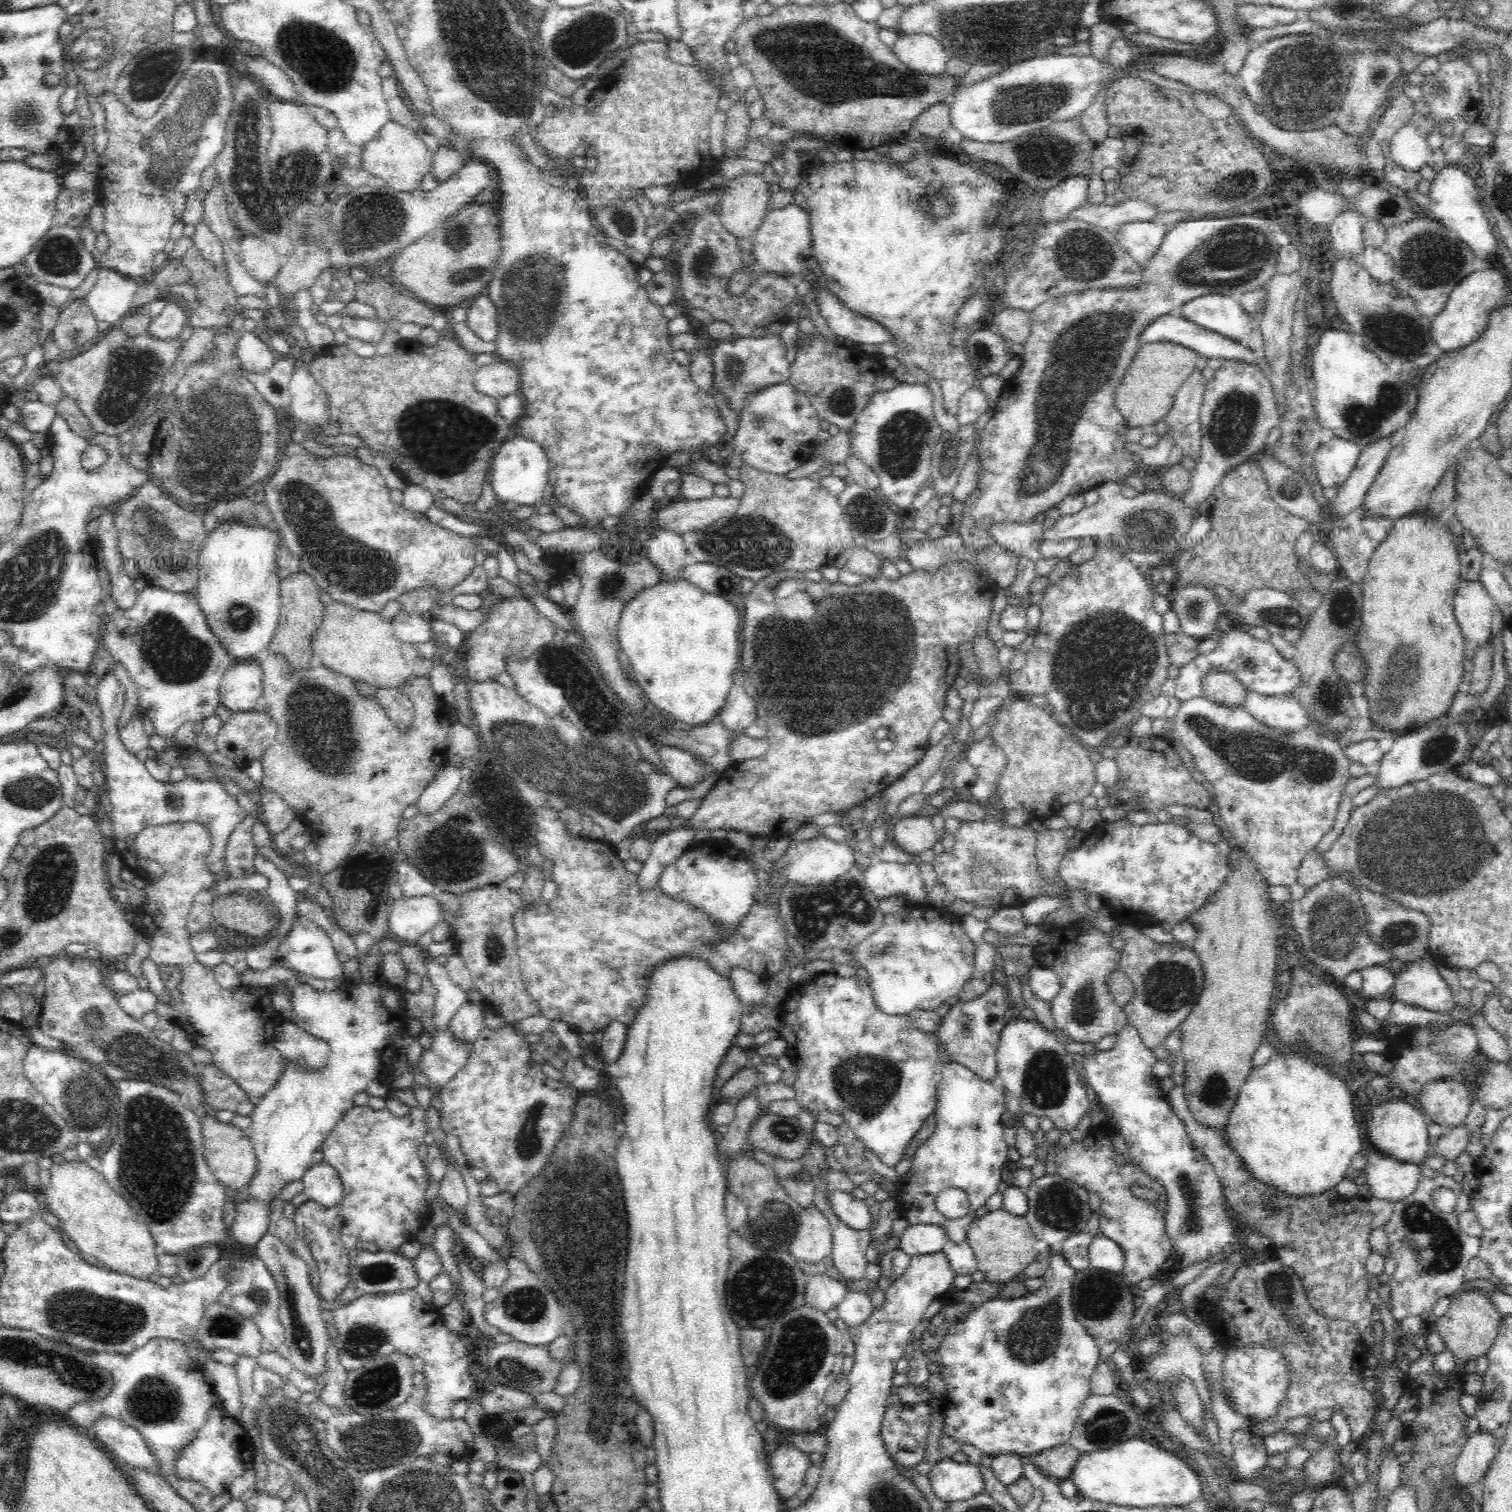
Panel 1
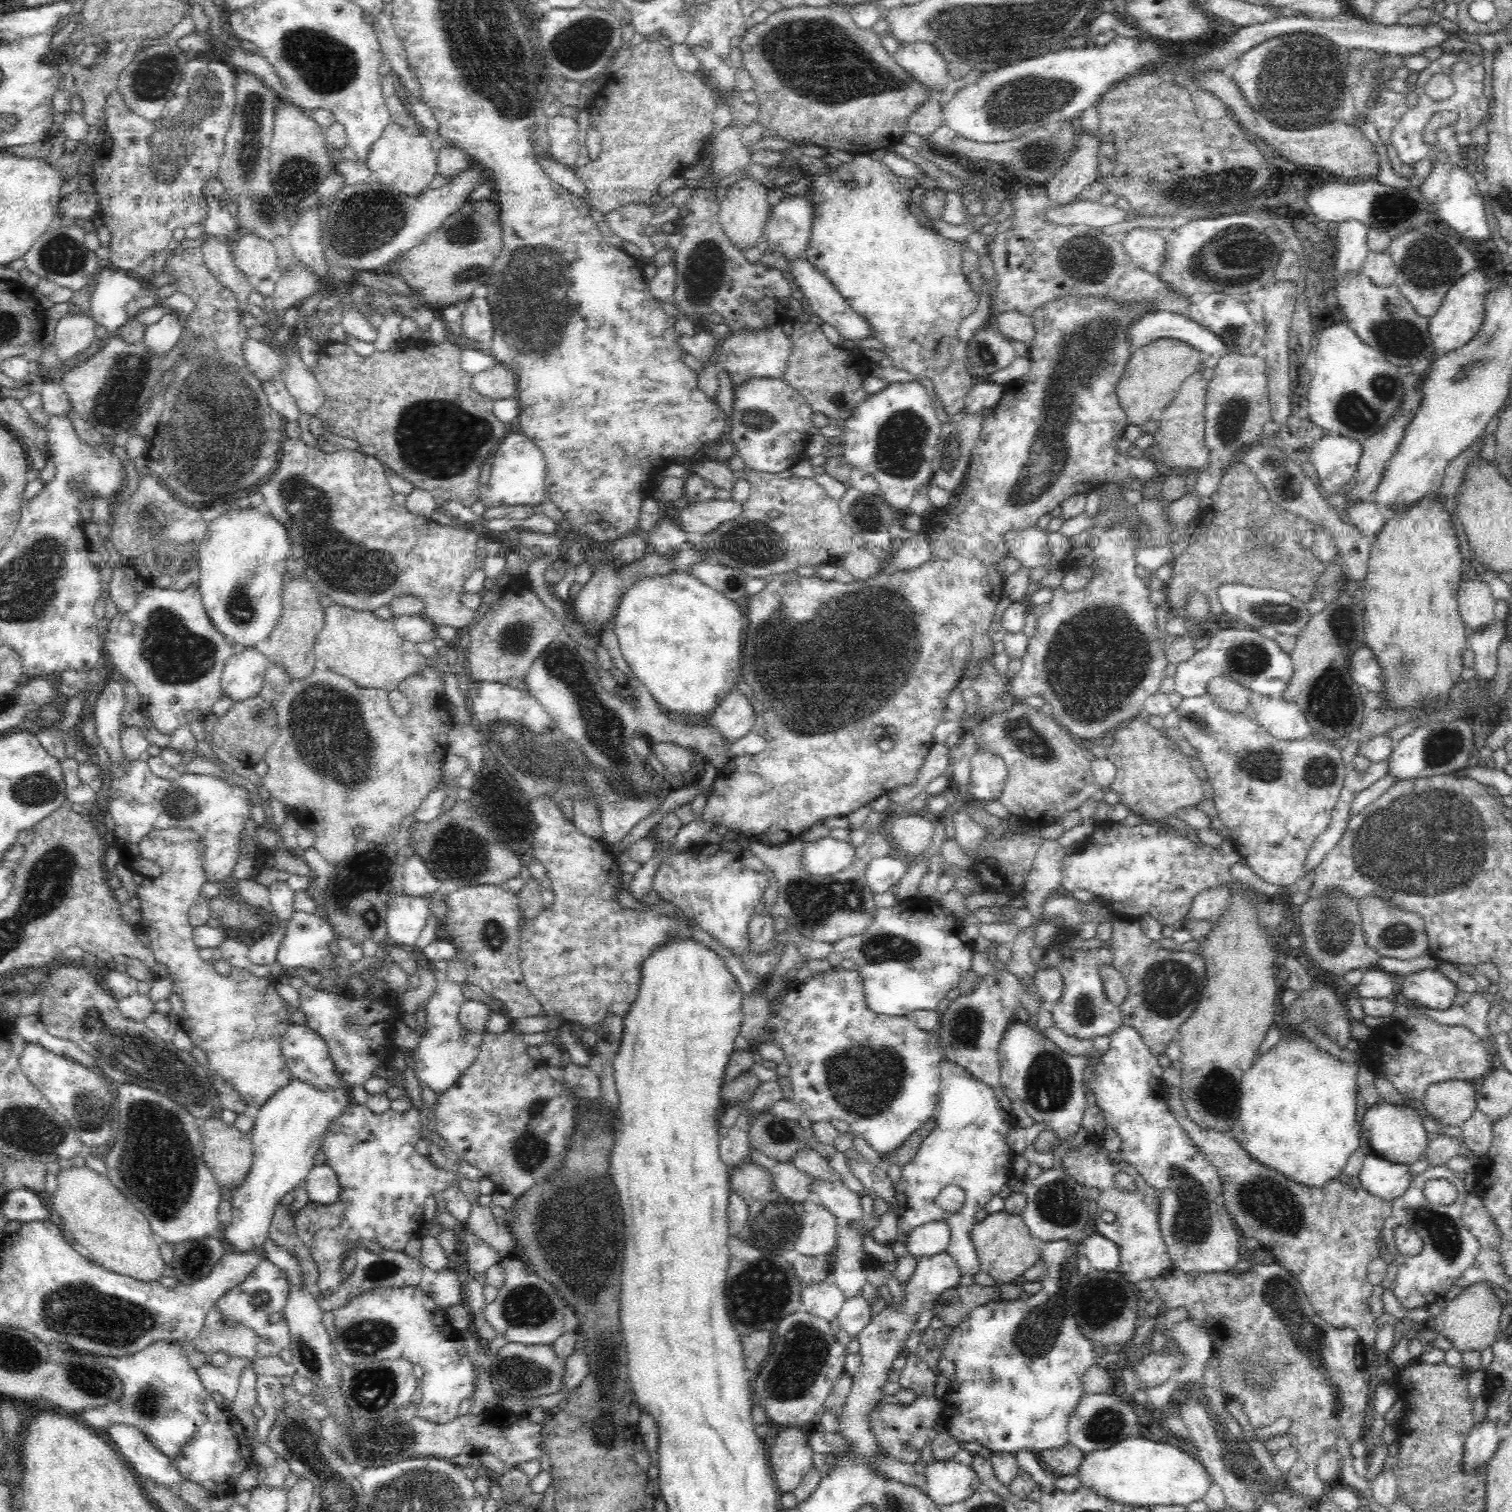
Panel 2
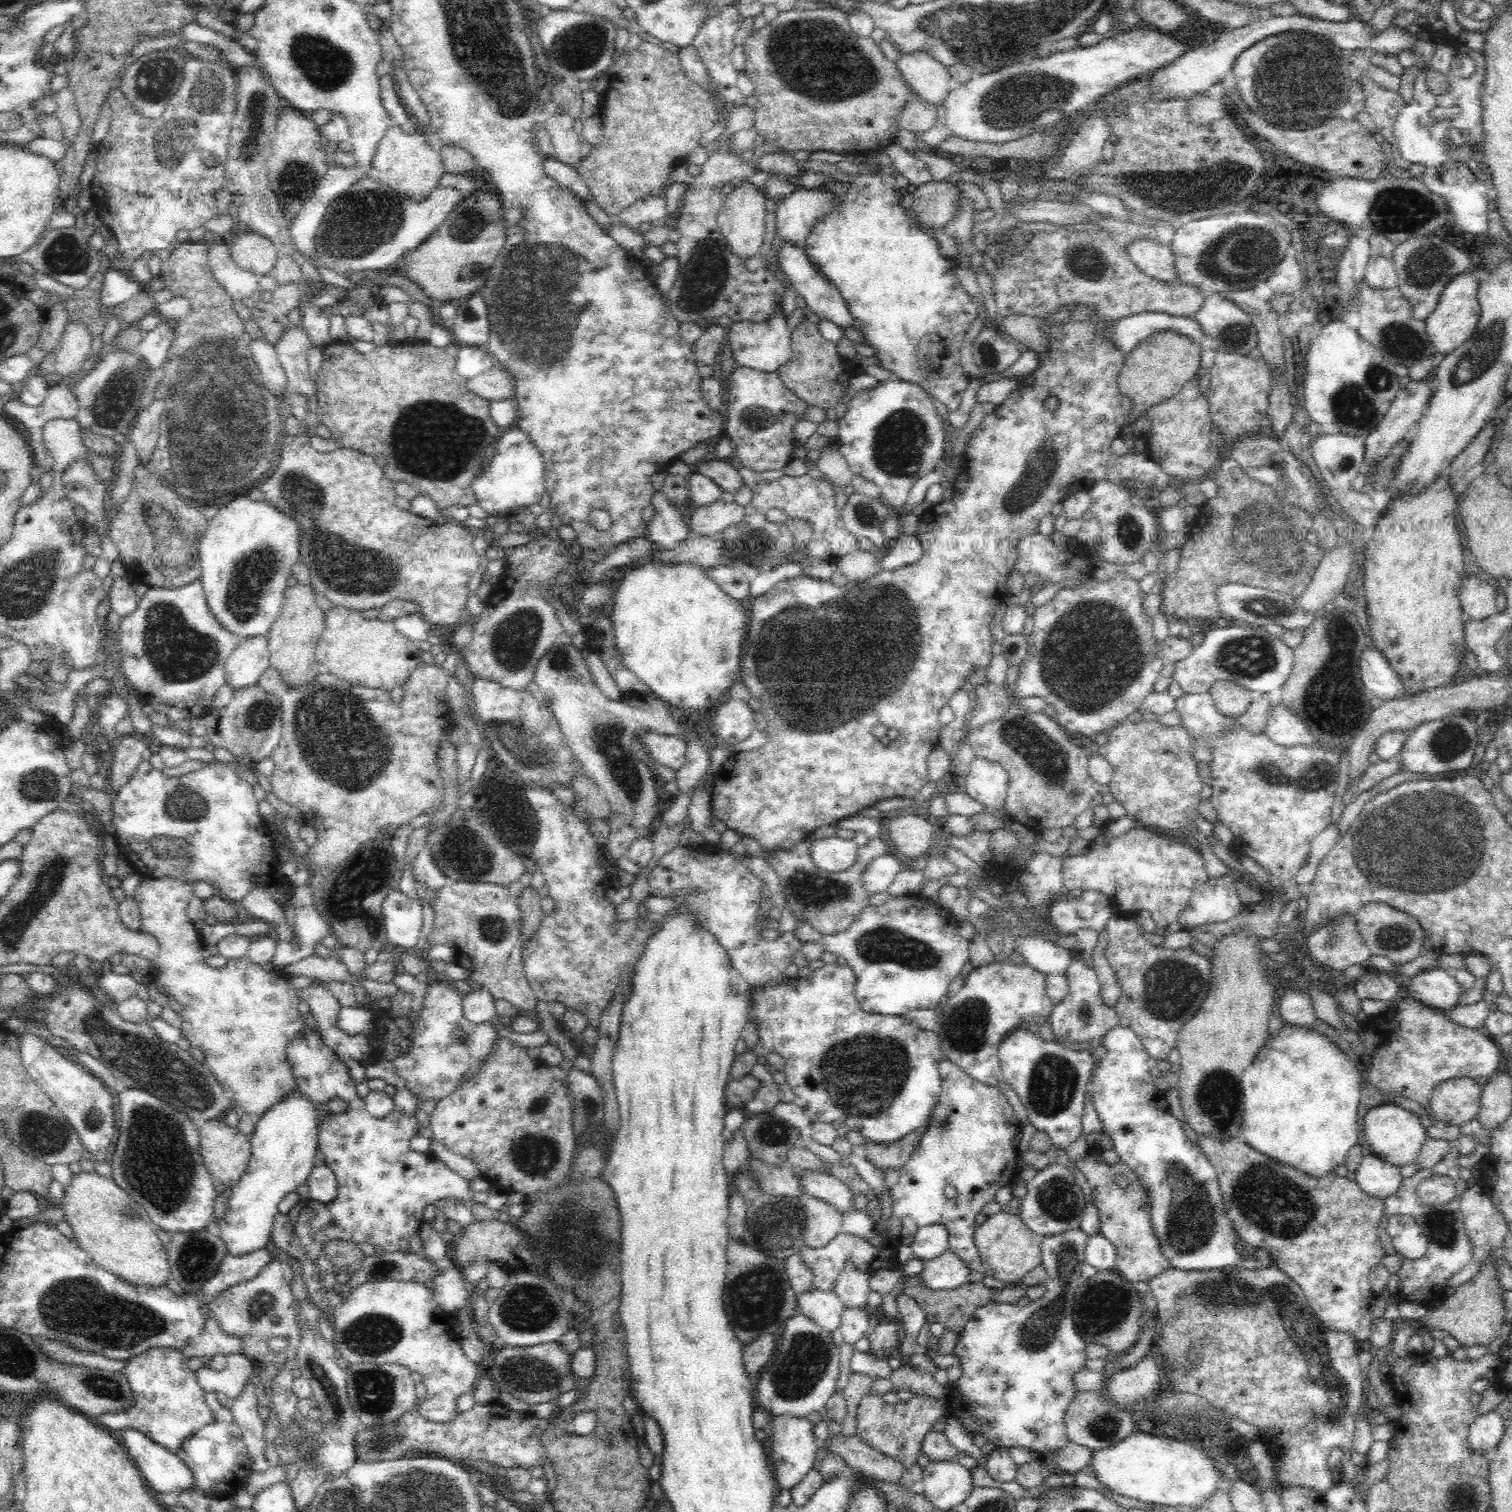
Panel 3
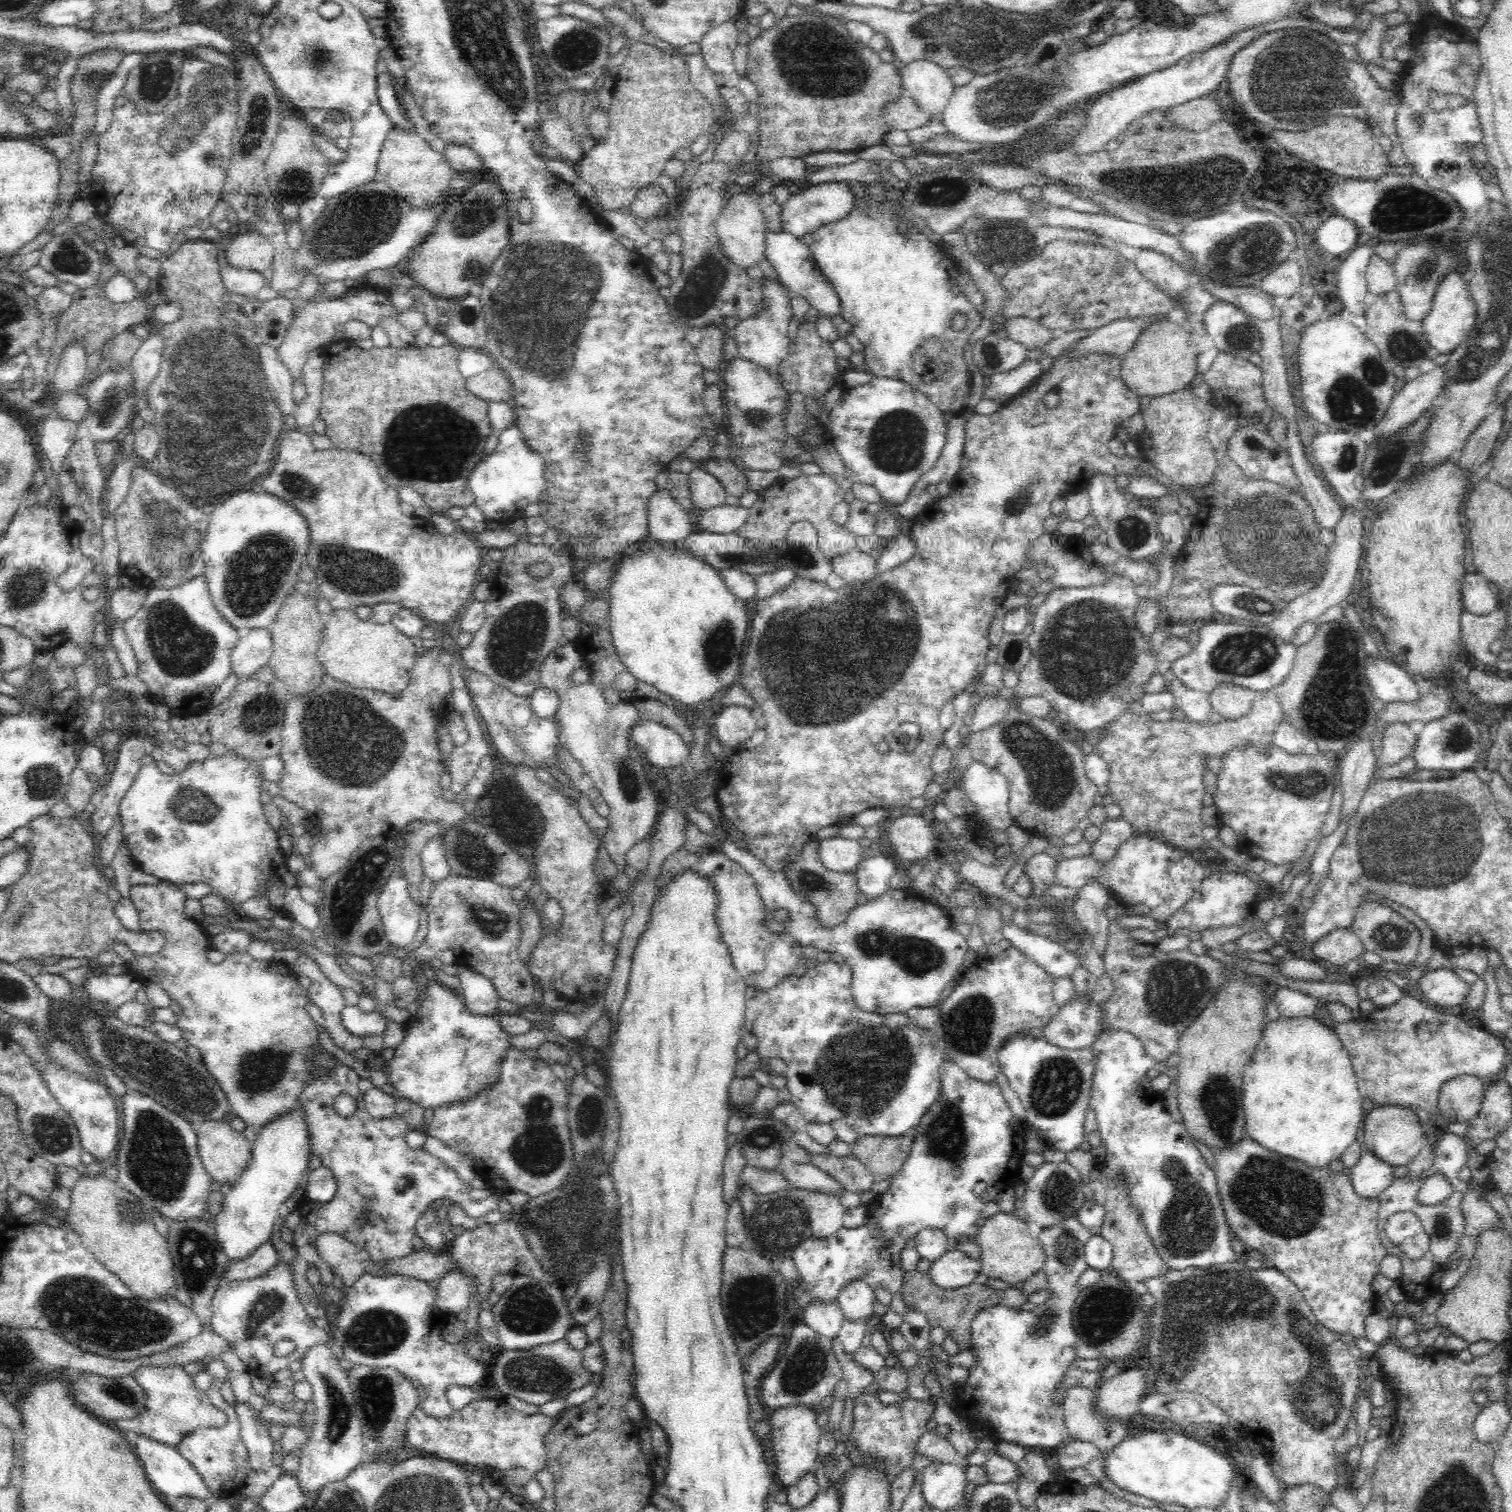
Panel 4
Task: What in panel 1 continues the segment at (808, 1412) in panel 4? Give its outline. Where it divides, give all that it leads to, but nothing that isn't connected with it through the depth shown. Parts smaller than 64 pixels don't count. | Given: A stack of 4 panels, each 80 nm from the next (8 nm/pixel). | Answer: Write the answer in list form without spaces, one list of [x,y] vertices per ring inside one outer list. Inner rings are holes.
[[[790,1436],[780,1439],[778,1447],[771,1452],[769,1457],[770,1474],[774,1477],[774,1486],[782,1502],[784,1499],[795,1496],[796,1492],[798,1492],[798,1488],[800,1488],[805,1481],[806,1471],[812,1466],[810,1453],[794,1446],[789,1438]]]

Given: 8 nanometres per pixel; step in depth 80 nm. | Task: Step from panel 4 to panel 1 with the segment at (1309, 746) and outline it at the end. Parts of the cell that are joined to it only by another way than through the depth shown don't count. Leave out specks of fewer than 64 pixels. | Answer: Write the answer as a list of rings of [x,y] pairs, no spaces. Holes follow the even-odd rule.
[[[1248,691],[1243,707],[1260,724],[1282,733],[1299,733],[1311,726],[1300,703],[1288,695],[1269,697]]]

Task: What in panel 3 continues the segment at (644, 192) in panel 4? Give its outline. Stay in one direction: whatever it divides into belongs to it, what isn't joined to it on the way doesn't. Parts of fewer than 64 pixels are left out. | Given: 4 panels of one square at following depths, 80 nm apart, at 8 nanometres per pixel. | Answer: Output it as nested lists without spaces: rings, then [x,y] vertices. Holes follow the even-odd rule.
[[[648,196],[638,200],[620,214],[611,216],[614,223],[624,222],[629,228],[638,228],[642,222],[656,224],[667,219],[668,212],[664,196]]]

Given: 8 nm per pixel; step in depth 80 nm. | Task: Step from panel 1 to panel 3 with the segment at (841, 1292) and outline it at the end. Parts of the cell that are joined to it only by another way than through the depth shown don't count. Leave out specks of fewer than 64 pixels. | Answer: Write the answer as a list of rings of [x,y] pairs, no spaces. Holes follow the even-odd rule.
[[[810,1289],[799,1294],[797,1301],[798,1311],[822,1328],[822,1331],[833,1333],[839,1328],[844,1307],[835,1291]]]

